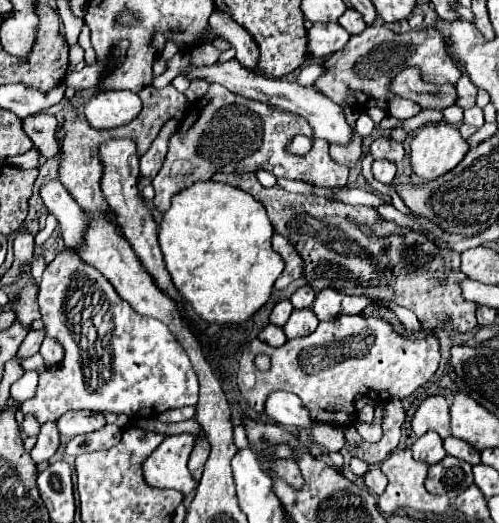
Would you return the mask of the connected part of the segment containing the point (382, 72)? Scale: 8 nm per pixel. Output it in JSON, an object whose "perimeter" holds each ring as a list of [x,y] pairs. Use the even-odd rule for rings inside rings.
{"perimeter":[[[367,26],[361,34],[351,36],[343,50],[331,54],[325,60],[325,72],[317,78],[313,86],[323,92],[323,96],[335,100],[335,104],[357,106],[359,110],[369,110],[371,106],[377,106],[395,118],[411,118],[421,110],[421,106],[389,92],[391,78],[407,66],[419,66],[427,80],[435,80],[439,84],[457,84],[457,80],[461,78],[461,72],[445,52],[443,36],[431,30],[431,26],[411,30],[407,34],[397,34],[385,26]]]}

